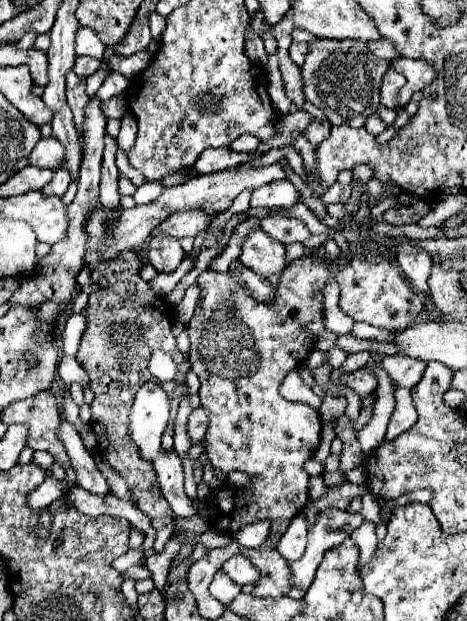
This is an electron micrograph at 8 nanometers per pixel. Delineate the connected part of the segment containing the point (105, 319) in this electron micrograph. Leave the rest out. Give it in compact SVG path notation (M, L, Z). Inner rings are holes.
M97 208L89 214L89 220L85 222L87 232L87 252L85 260L89 266L95 266L91 270L91 284L99 286L99 280L107 280L107 286L99 286L95 294L89 294L89 302L83 310L87 318L87 330L83 332L81 346L77 352L77 362L87 370L91 378L91 390L95 392L95 400L91 404L91 426L97 436L97 448L103 458L109 460L109 464L127 480L129 492L133 494L137 506L153 518L153 526L157 530L155 540L155 552L163 552L169 538L177 532L175 528L175 514L169 510L169 504L165 502L161 488L157 486L157 474L153 474L153 464L149 460L143 460L139 456L139 450L129 434L129 412L135 398L135 392L141 388L141 384L153 380L147 362L153 354L153 350L169 352L171 356L177 354L175 336L171 334L171 326L175 320L173 306L157 294L149 282L141 278L141 266L137 252L125 250L115 260L107 260L107 270L101 270L99 264L103 262L99 258L99 246L113 242L113 236L109 234L109 212L115 212L119 208Z

